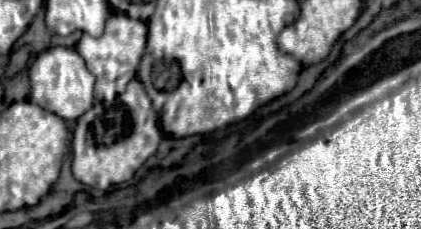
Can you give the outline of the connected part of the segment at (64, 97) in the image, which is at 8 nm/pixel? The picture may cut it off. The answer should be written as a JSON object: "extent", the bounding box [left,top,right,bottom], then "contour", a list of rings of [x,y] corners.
{"extent":[29,48,95,120],"contour":[[[47,48],[43,50],[29,70],[31,94],[29,100],[63,120],[77,120],[93,106],[93,84],[95,76],[87,70],[83,58],[73,48]]]}

